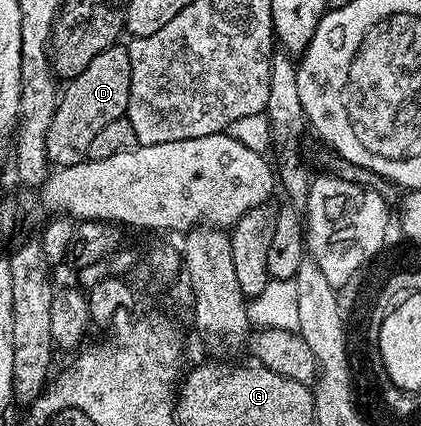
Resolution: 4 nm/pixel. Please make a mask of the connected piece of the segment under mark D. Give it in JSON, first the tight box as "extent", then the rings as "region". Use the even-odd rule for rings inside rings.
{"extent":[45,42,130,168],"region":[[[118,42],[103,50],[103,54],[95,54],[95,58],[91,58],[91,63],[87,65],[87,70],[64,85],[57,102],[55,118],[51,118],[51,126],[47,126],[45,135],[50,165],[66,168],[83,163],[95,134],[99,134],[103,126],[125,116],[129,105],[130,74],[128,47]]]}

